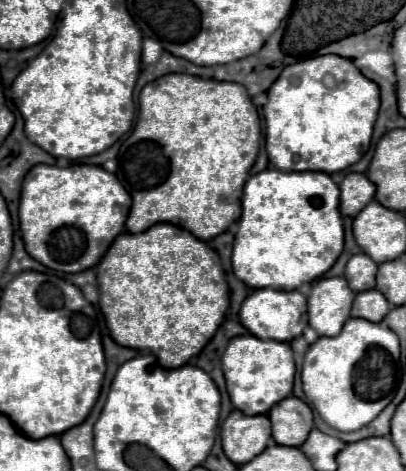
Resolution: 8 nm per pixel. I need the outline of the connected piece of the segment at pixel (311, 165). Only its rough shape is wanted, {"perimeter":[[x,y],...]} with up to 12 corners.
{"perimeter":[[351,59],[283,69],[265,149],[335,173],[371,145],[379,87]]}

